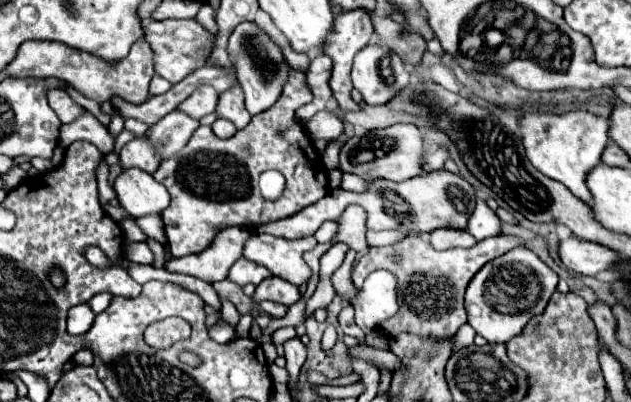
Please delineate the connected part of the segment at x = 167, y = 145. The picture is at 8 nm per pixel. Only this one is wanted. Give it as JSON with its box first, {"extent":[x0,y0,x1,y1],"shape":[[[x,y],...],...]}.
{"extent":[149,111,199,161],"shape":[[[171,111],[161,121],[149,127],[149,143],[155,147],[155,153],[161,161],[167,157],[173,157],[179,153],[187,141],[191,139],[191,133],[199,127],[199,121],[191,119],[185,113]]]}

